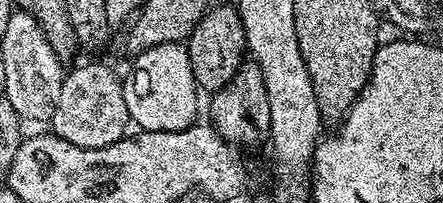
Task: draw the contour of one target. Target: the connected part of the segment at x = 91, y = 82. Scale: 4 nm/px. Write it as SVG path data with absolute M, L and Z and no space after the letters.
M88 63L65 74L58 104L50 120L53 134L82 149L102 149L125 138L130 124L124 86L119 74L116 75L102 63Z

